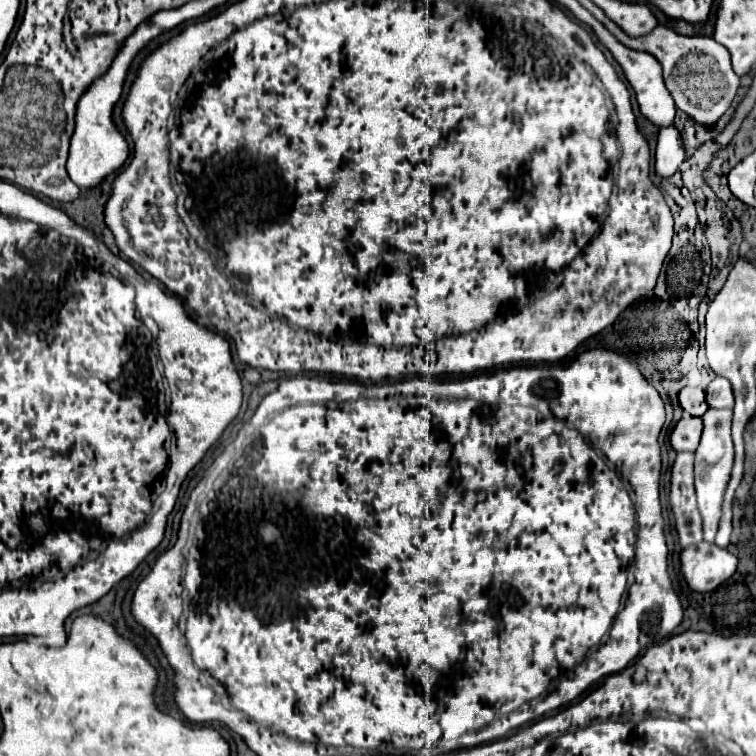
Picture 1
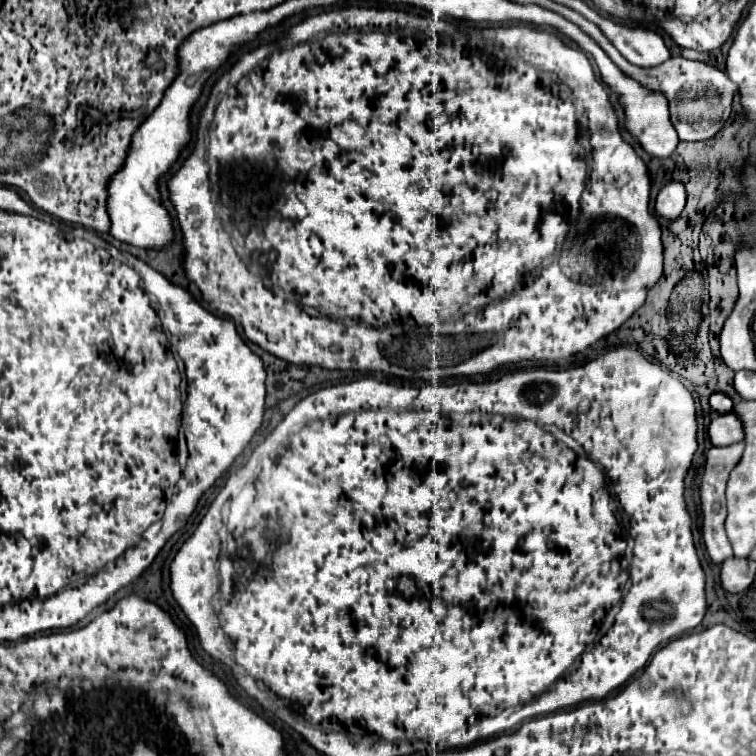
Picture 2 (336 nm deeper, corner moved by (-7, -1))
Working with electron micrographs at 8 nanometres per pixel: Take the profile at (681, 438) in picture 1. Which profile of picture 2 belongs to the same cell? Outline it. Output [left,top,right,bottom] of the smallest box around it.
[709,412,743,446]

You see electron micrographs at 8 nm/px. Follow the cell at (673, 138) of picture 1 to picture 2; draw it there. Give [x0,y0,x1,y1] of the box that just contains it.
[655,182,687,220]

